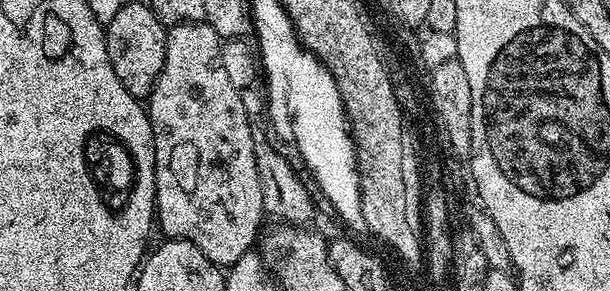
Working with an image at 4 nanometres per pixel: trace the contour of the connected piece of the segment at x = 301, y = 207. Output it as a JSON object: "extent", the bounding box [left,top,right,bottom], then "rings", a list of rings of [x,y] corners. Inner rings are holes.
{"extent":[240,88,312,223],"rings":[[[259,88],[243,90],[240,98],[242,107],[246,107],[246,115],[250,123],[250,139],[254,139],[254,159],[258,163],[258,179],[262,183],[262,203],[265,214],[272,213],[284,223],[308,223],[312,217],[312,197],[304,186],[302,178],[296,174],[294,166],[288,162],[284,153],[276,150],[274,142],[268,138],[268,121],[264,118],[264,101],[260,98]]]}

